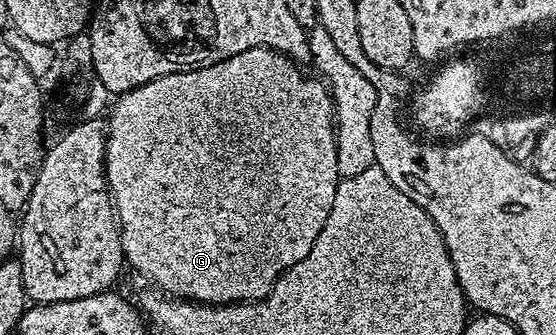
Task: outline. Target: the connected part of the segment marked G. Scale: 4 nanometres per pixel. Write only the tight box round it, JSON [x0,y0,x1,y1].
[104,49,337,306]

